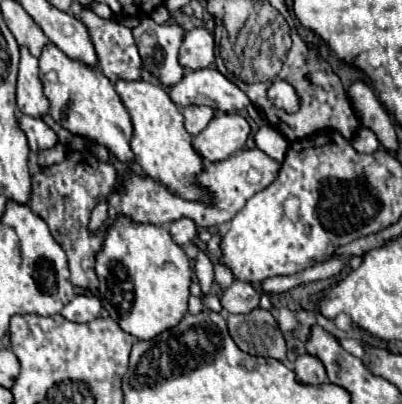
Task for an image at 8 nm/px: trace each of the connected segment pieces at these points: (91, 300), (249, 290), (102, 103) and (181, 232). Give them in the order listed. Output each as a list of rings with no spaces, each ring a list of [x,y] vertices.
[[[75,295],[73,301],[69,301],[61,315],[69,321],[75,321],[75,323],[87,323],[87,321],[93,321],[97,317],[101,317],[101,301],[99,297],[89,297],[89,295]]]
[[[233,281],[233,285],[221,295],[221,305],[229,313],[249,313],[259,307],[261,293],[253,289],[253,285],[243,281]]]
[[[49,43],[43,47],[39,57],[39,77],[45,89],[45,97],[51,103],[51,117],[59,121],[73,135],[81,135],[105,145],[111,153],[117,155],[119,161],[133,161],[133,153],[129,147],[131,139],[131,119],[121,103],[119,95],[111,81],[95,67],[89,67],[81,61],[67,57],[57,45]]]
[[[179,219],[179,221],[173,221],[169,225],[169,233],[171,233],[171,239],[179,245],[179,247],[185,247],[189,241],[193,241],[193,237],[197,235],[195,231],[195,223],[191,219]]]

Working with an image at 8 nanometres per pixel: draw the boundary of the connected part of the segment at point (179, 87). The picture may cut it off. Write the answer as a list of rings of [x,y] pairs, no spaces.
[[[199,69],[187,73],[169,89],[169,97],[177,107],[207,105],[221,113],[237,113],[251,103],[247,95],[217,69]]]

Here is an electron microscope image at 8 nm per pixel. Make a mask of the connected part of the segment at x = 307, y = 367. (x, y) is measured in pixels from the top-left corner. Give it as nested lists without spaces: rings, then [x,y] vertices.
[[[309,353],[297,357],[297,361],[293,363],[293,371],[295,371],[295,377],[299,383],[305,383],[305,385],[327,383],[323,363],[317,357],[311,357]]]

